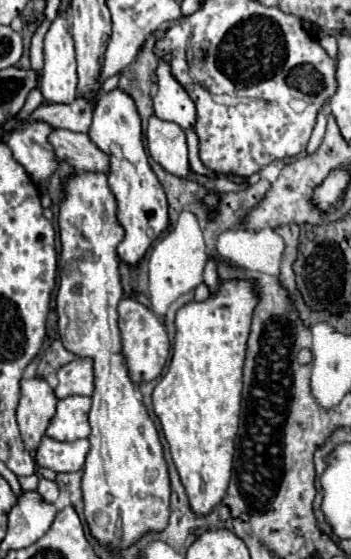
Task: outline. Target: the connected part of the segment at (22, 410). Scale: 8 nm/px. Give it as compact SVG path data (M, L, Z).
M22 379L22 397L18 403L18 427L22 433L22 441L26 451L36 457L36 449L40 445L40 439L44 437L44 431L50 423L50 419L56 413L56 395L46 383L46 379Z

